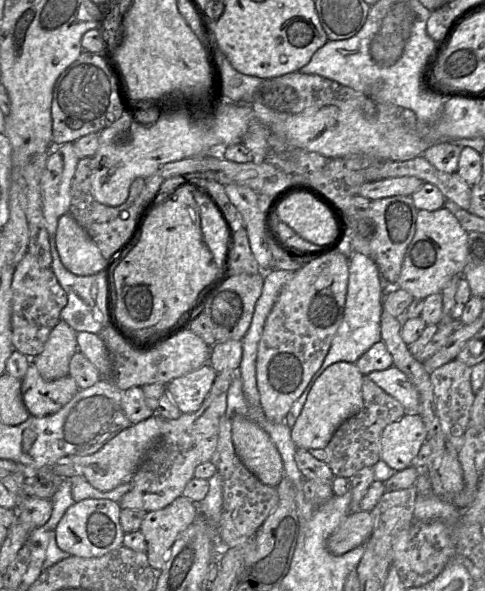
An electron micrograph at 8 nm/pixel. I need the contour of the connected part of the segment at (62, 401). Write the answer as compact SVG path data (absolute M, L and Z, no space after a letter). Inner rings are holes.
M31 364L21 380L21 393L30 415L45 417L61 410L77 394L79 387L69 375L46 381L37 367Z

